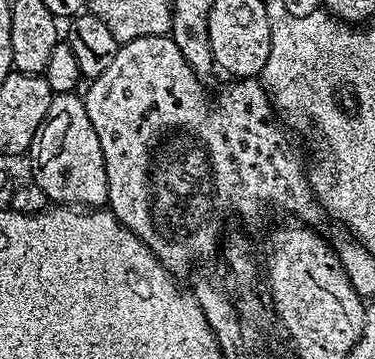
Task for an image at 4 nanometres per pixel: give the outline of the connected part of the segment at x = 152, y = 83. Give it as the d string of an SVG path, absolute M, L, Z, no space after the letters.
M170 34L150 35L149 37L137 37L133 41L120 46L117 57L109 64L109 69L101 73L97 78L86 84L83 104L89 113L89 121L93 121L93 129L97 132L97 141L101 141L101 153L105 157L105 173L109 181L109 193L107 203L109 210L129 228L136 237L147 246L151 252L161 261L172 275L182 276L182 271L190 269L194 263L207 259L211 254L216 254L221 243L221 230L219 231L219 214L222 211L236 211L239 215L255 215L263 211L267 203L276 203L283 211L291 215L300 215L300 220L311 221L315 214L320 214L321 208L317 202L317 196L311 186L308 172L303 172L303 159L295 152L293 144L287 140L285 132L279 128L277 112L272 104L271 96L267 94L266 87L258 78L239 79L231 81L231 84L223 91L223 107L214 107L207 100L207 91L204 80L197 78L189 61L181 57L181 49L172 41Z

